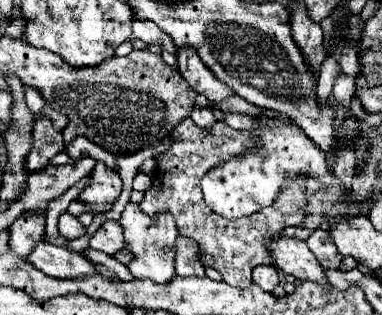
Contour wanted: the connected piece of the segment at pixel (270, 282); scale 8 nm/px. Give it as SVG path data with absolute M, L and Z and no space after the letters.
M261 264L253 270L253 282L259 284L265 292L273 292L273 288L279 284L279 270L271 264Z

